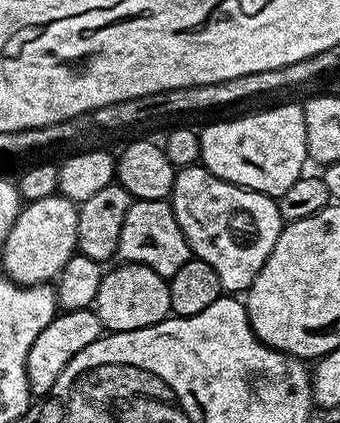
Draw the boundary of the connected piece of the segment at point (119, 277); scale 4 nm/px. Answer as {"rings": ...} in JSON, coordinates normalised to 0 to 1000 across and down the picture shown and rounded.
{"rings":[[[368,619],[344,629],[303,648],[276,719],[276,735],[291,745],[294,766],[309,780],[412,780],[497,747],[503,693],[485,657],[426,626]]]}

